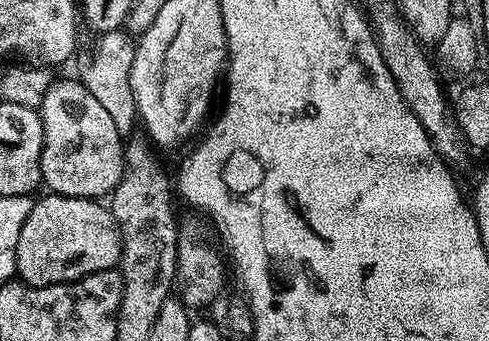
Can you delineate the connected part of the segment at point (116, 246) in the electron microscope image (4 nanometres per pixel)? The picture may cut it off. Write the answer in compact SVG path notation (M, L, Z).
M53 192L47 193L45 196L47 198L42 198L39 202L35 201L31 205L28 212L28 220L24 220L24 228L20 228L20 240L16 244L16 264L18 265L16 274L21 281L27 282L30 286L55 286L61 282L74 282L78 278L83 278L96 272L113 270L121 263L122 237L120 236L120 228L116 224L116 220L110 215L109 209L101 201L93 198L73 198L72 196L64 196Z

